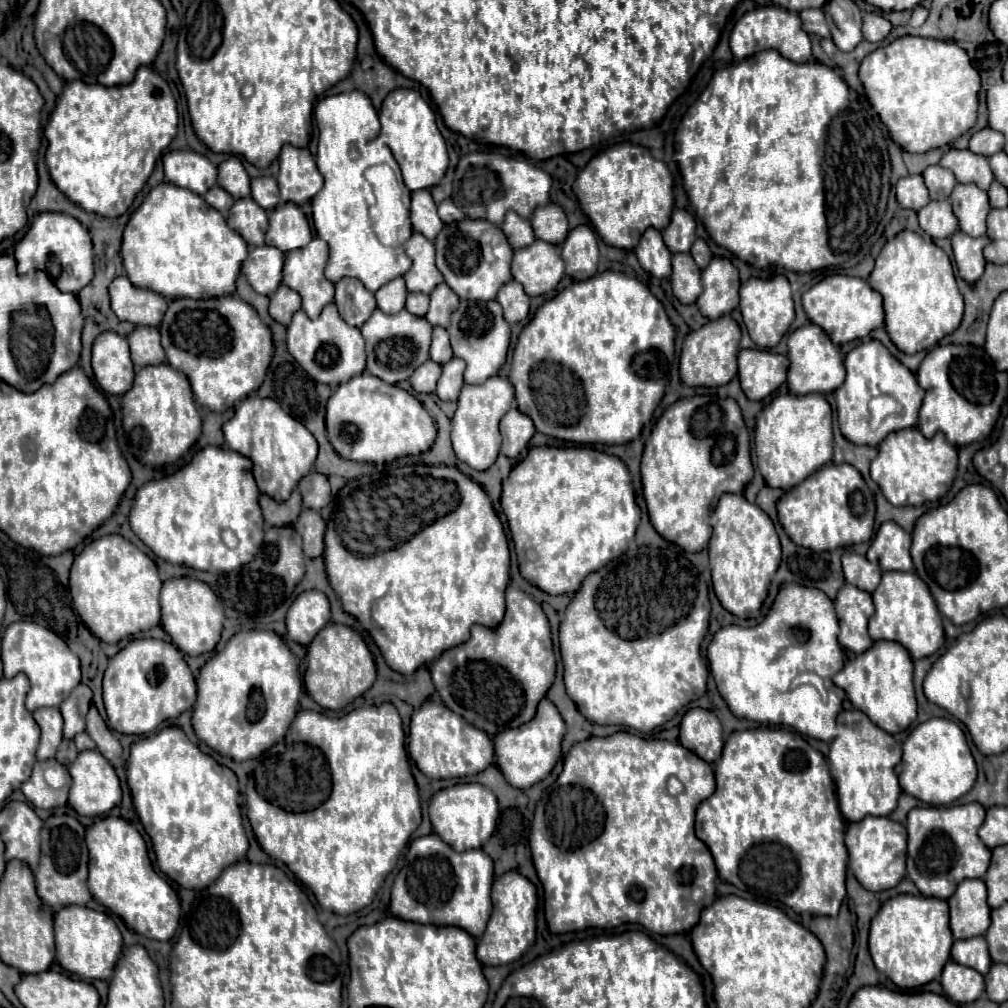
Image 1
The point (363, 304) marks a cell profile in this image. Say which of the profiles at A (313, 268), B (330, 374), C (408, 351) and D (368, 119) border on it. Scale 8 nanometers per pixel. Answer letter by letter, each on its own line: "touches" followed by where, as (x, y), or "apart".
A: touches (333, 292)
B: touches (343, 318)
C: touches (368, 317)
D: touches (360, 280)

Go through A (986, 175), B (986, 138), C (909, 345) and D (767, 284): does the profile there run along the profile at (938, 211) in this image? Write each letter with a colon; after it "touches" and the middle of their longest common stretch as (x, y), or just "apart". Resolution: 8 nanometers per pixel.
A: apart
B: apart
C: touches (929, 235)
D: apart

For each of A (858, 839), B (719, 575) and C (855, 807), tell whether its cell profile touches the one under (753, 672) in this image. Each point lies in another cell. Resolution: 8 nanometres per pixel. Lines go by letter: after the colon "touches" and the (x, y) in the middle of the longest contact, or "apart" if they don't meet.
A: apart
B: touches (756, 621)
C: touches (835, 726)

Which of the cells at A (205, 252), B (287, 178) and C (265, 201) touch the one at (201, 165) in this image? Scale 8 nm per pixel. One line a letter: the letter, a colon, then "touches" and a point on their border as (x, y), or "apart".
A: touches (184, 188)
B: apart
C: apart

